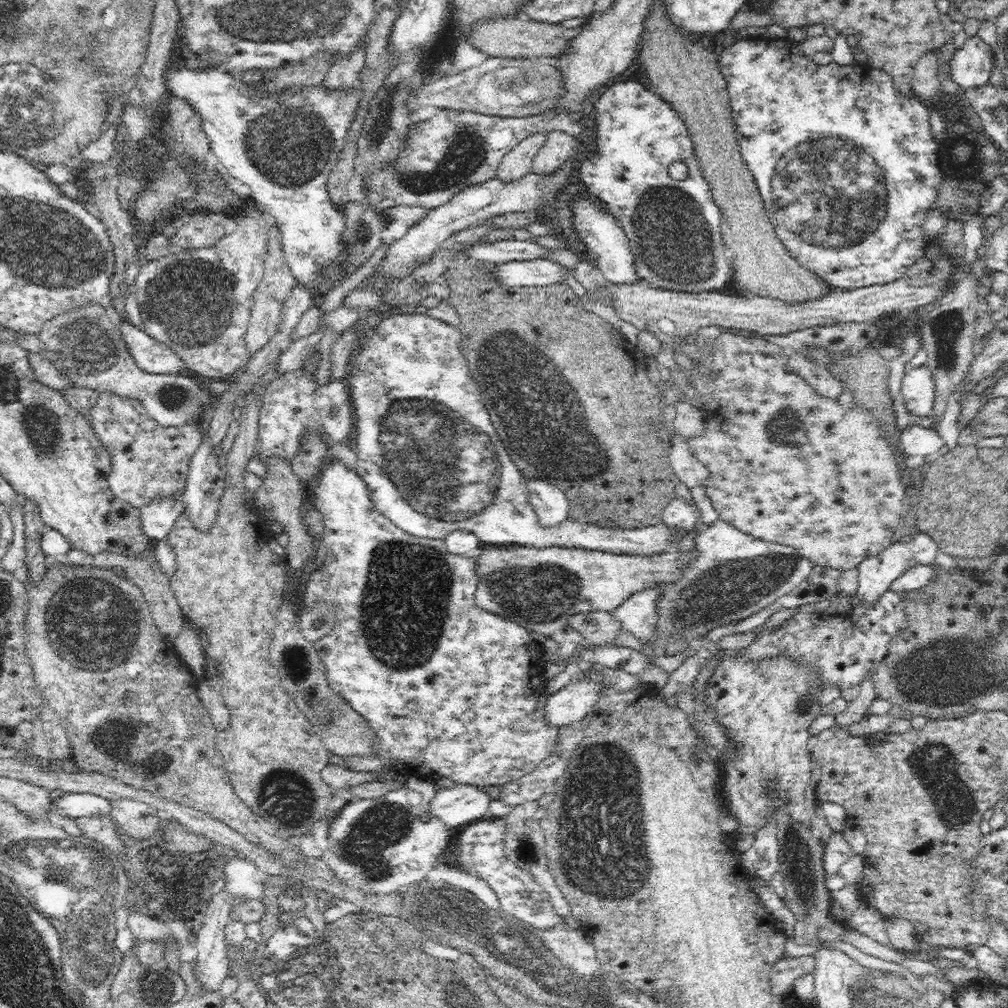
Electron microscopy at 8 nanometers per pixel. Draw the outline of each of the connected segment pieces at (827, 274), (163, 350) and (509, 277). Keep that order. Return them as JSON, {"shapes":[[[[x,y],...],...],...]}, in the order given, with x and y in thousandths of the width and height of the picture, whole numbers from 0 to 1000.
{"shapes":[[[[761,35],[735,39],[712,52],[715,71],[721,80],[725,107],[730,121],[733,151],[753,187],[757,202],[769,231],[794,264],[821,279],[826,287],[845,288],[865,283],[881,282],[895,276],[916,253],[921,238],[917,236],[917,220],[931,190],[938,170],[932,157],[933,144],[923,129],[923,106],[910,96],[901,97],[889,88],[885,77],[877,70],[848,62],[833,65],[825,61],[812,65],[805,57],[796,53],[793,43],[784,38],[764,39]]],[[[121,319],[119,332],[125,338],[125,344],[137,364],[143,369],[168,373],[186,367],[186,363],[173,346],[151,335],[130,319]]],[[[542,255],[492,262],[488,271],[502,285],[534,285],[556,283],[567,268],[562,268],[560,264]]]]}

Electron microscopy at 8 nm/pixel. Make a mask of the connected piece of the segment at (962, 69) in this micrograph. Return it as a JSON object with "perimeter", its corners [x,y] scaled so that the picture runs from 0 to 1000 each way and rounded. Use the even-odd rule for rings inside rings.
{"perimeter":[[[969,34],[961,36],[954,48],[949,48],[941,62],[943,78],[954,90],[981,83],[987,67],[987,53],[984,47]]]}

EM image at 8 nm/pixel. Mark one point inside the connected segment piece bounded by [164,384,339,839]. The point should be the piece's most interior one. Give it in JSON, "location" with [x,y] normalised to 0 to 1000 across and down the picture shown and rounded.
{"location":[270,747]}

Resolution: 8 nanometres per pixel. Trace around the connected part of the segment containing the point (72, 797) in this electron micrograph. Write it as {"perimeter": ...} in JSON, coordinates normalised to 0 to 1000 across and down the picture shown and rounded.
{"perimeter":[[[67,786],[55,796],[51,797],[51,808],[54,814],[59,815],[63,810],[68,810],[72,813],[81,813],[84,811],[99,812],[100,809],[107,809],[110,802],[108,802],[109,794],[103,793],[97,789],[90,787],[75,787]]]}

